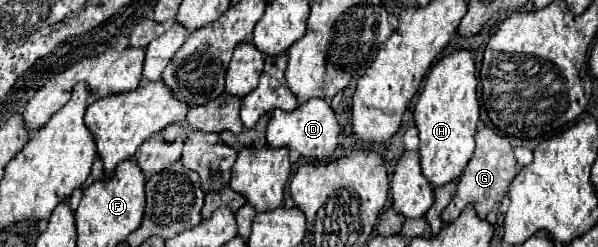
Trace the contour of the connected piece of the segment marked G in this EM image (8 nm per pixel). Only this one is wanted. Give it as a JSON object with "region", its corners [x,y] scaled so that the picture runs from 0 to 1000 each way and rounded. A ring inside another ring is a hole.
{"region":[[[806,506],[796,530],[796,611],[793,611],[793,636],[776,676],[776,700],[769,709],[769,741],[766,741],[763,789],[759,789],[756,822],[749,830],[749,846],[742,846],[742,862],[739,862],[742,903],[759,895],[773,862],[773,846],[779,830],[786,830],[786,822],[796,838],[796,862],[813,887],[819,846],[823,846],[823,830],[829,814],[843,806],[853,733],[863,717],[866,692],[863,692],[860,668],[863,668],[863,644],[860,644],[856,587],[849,579],[849,563],[839,538],[833,538],[826,514]]]}

